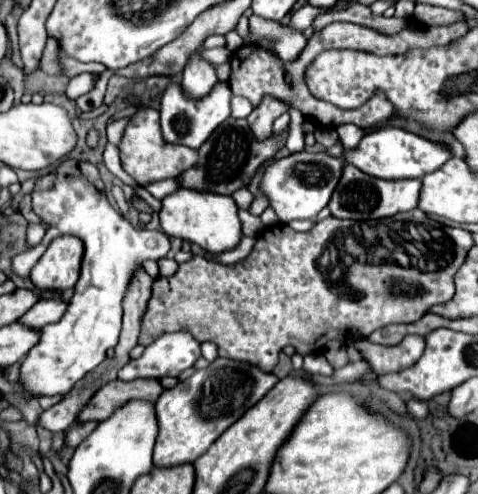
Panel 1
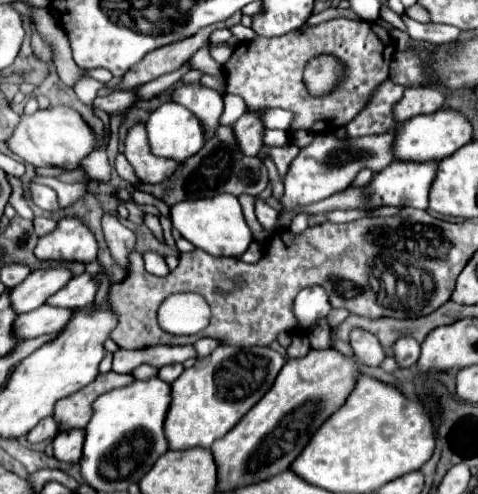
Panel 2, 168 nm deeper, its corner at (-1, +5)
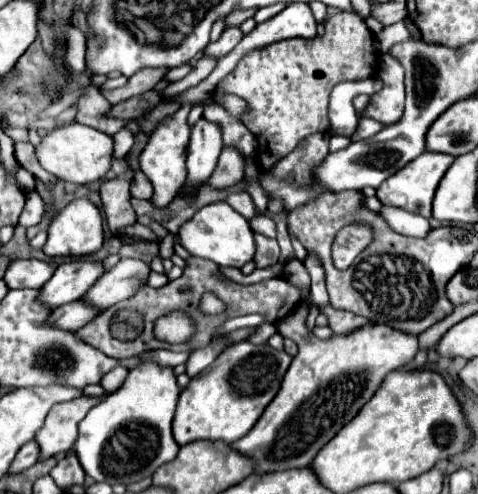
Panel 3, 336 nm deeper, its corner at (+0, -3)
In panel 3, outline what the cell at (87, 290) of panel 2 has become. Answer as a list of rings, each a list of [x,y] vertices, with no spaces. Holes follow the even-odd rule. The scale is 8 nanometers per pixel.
[[[123,258],[117,266],[107,270],[101,280],[85,294],[85,302],[97,304],[97,308],[109,308],[121,300],[131,298],[141,286],[147,284],[149,264],[135,258]]]

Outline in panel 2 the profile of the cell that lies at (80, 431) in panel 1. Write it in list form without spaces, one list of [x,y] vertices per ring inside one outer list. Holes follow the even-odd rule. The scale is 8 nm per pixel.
[[[72,428],[56,434],[54,438],[54,456],[62,462],[78,462],[82,456],[82,444],[84,444],[84,430]]]

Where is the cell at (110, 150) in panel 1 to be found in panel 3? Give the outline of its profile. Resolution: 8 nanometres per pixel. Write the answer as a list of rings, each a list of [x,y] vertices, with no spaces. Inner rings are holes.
[[[167,233],[166,237],[162,240],[162,242],[159,244],[159,254],[163,259],[170,259],[171,256],[174,253],[174,241],[175,241],[176,236]]]

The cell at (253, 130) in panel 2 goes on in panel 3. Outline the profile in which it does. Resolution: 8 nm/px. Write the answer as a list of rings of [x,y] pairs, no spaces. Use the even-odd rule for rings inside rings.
[[[225,148],[219,156],[215,172],[209,178],[209,186],[215,190],[227,190],[243,180],[243,156],[233,148]]]

